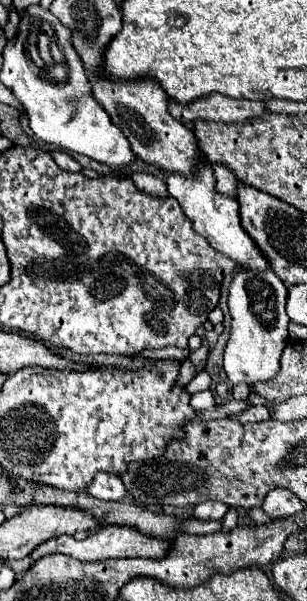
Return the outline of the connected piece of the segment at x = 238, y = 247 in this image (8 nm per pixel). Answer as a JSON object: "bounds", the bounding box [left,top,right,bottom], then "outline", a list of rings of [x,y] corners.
{"bounds":[168,166,270,270],"outline":[[[200,166],[196,170],[196,178],[186,178],[180,174],[168,174],[168,194],[172,194],[178,204],[182,206],[182,212],[186,214],[186,218],[192,222],[194,230],[206,238],[210,242],[210,246],[214,250],[218,250],[220,254],[226,254],[226,258],[236,260],[240,270],[270,270],[270,260],[262,254],[262,250],[256,246],[256,242],[246,234],[246,230],[240,224],[238,218],[238,202],[234,198],[216,194],[214,190],[214,176],[212,176],[212,168],[210,166]]]}

